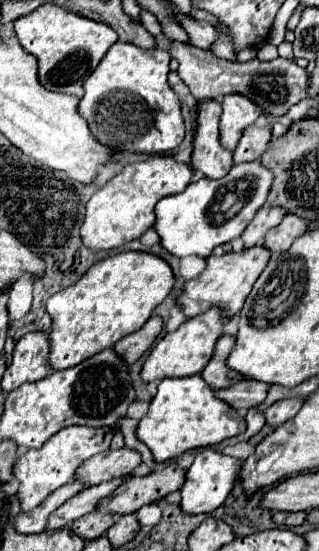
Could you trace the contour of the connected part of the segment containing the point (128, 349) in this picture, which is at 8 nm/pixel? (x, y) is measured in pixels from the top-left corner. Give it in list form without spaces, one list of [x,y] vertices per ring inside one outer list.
[[[153,315],[139,331],[119,339],[113,349],[117,351],[117,355],[121,355],[131,365],[155,343],[161,329],[163,329],[163,319],[159,315]]]

